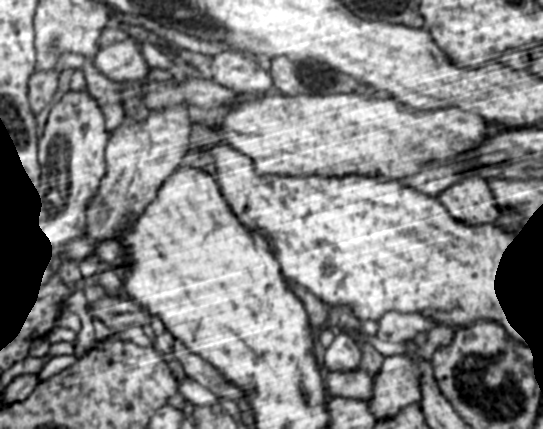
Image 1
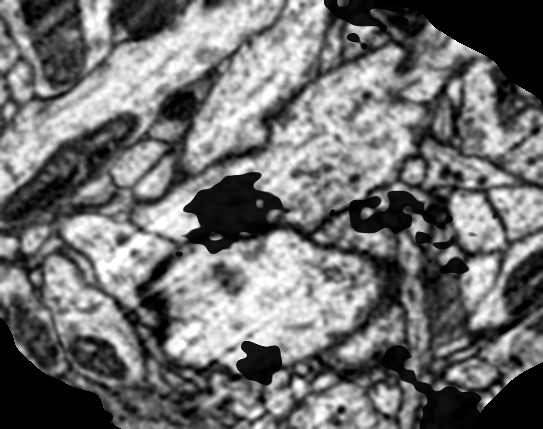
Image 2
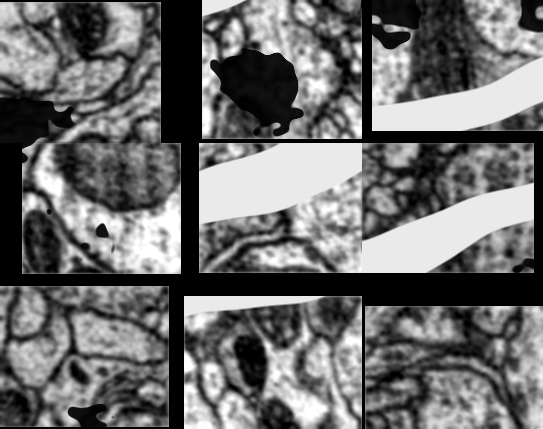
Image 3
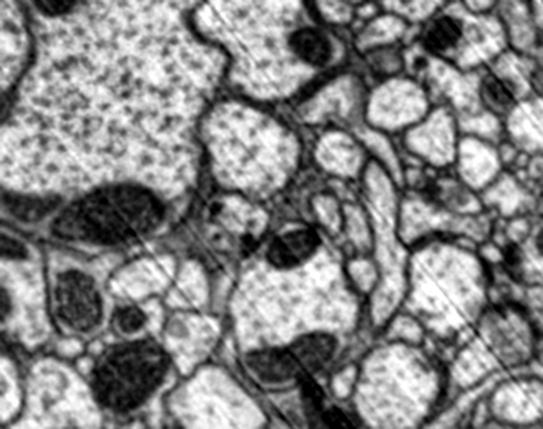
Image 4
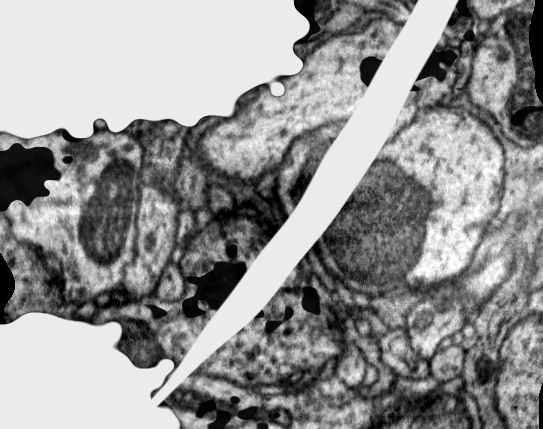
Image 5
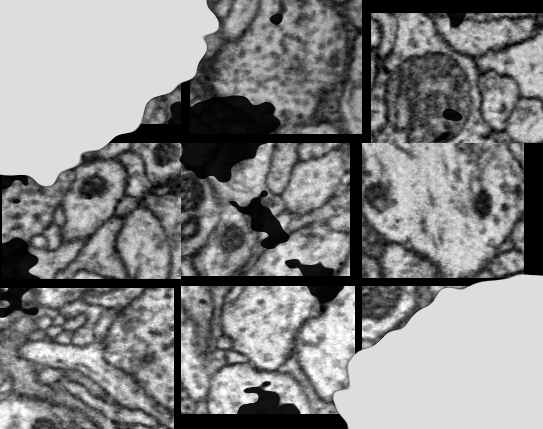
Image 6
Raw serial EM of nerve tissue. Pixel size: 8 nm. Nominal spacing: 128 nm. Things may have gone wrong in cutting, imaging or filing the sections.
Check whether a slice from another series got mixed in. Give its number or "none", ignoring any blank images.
4

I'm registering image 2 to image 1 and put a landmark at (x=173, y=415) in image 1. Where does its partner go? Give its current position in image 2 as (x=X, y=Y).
(x=388, y=405)

